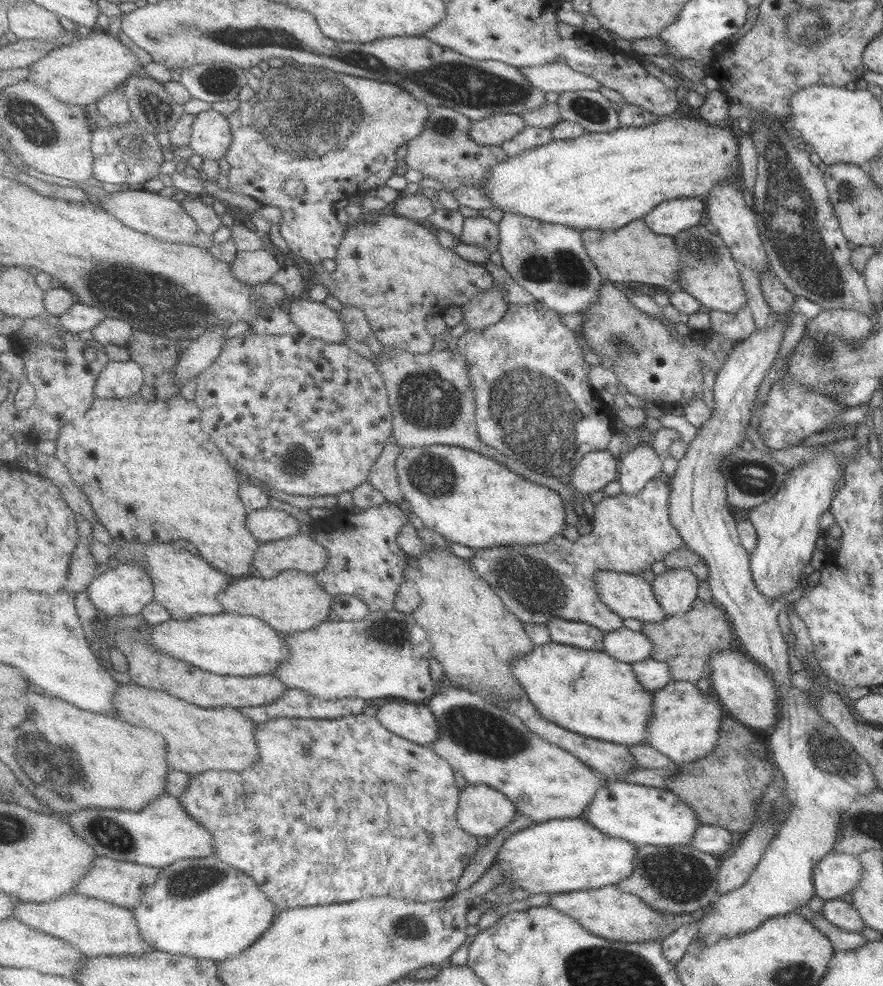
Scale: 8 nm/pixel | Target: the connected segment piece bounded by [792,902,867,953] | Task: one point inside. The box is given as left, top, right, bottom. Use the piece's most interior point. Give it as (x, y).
(841, 940)

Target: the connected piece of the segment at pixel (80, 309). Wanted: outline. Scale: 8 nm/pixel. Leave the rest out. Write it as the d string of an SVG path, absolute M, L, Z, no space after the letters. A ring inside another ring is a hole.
M78 301L66 313L58 316L60 324L73 334L86 330L92 332L106 318L106 314L100 308Z

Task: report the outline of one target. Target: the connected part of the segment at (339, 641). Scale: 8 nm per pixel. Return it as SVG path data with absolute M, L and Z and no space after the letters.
M397 609L369 611L361 620L326 620L315 628L285 634L291 658L274 670L289 689L306 690L319 698L403 698L419 703L432 698L441 684L431 678L431 658L436 658L430 634L413 614Z

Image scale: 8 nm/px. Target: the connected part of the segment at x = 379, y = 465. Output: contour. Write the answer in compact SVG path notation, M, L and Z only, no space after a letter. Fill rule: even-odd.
M397 443L386 444L381 456L371 471L368 482L386 498L386 501L397 503L406 498L400 485L397 461L403 447Z

